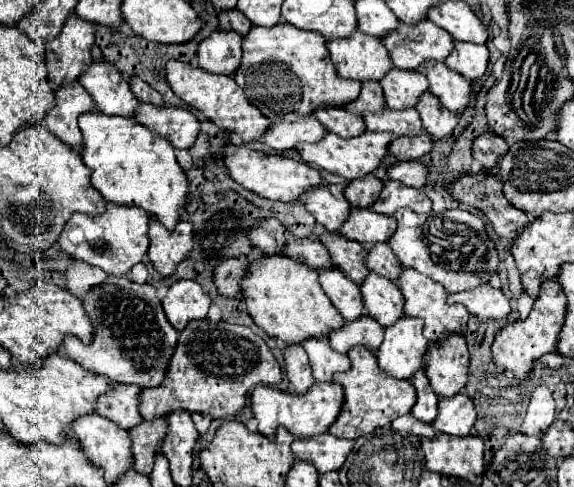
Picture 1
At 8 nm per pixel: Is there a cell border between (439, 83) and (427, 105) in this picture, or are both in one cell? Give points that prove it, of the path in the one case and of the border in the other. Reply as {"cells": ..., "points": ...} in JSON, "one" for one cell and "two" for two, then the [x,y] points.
{"cells":"two","points":[[429,91],[434,96],[437,96],[437,99],[440,100],[440,102],[446,108],[448,108],[449,111],[455,112],[457,115]]}

